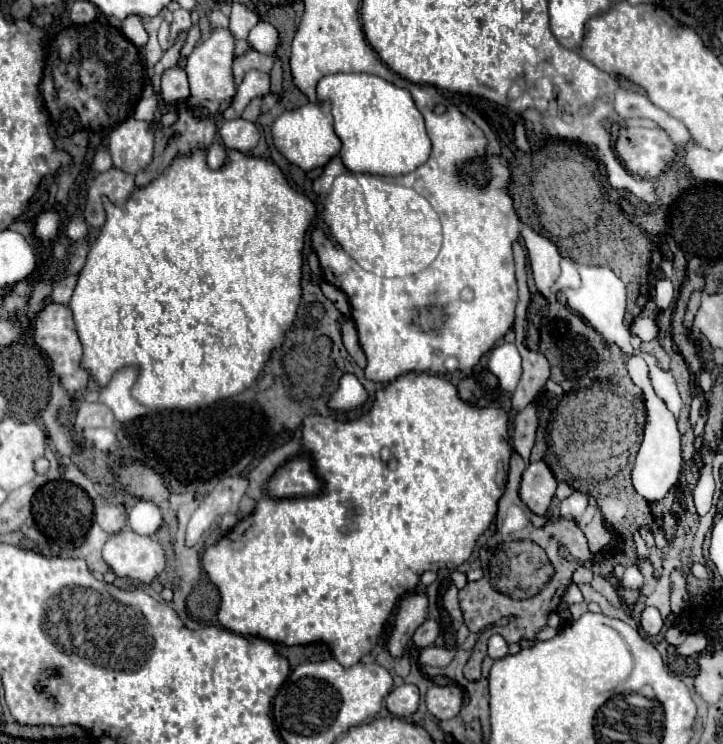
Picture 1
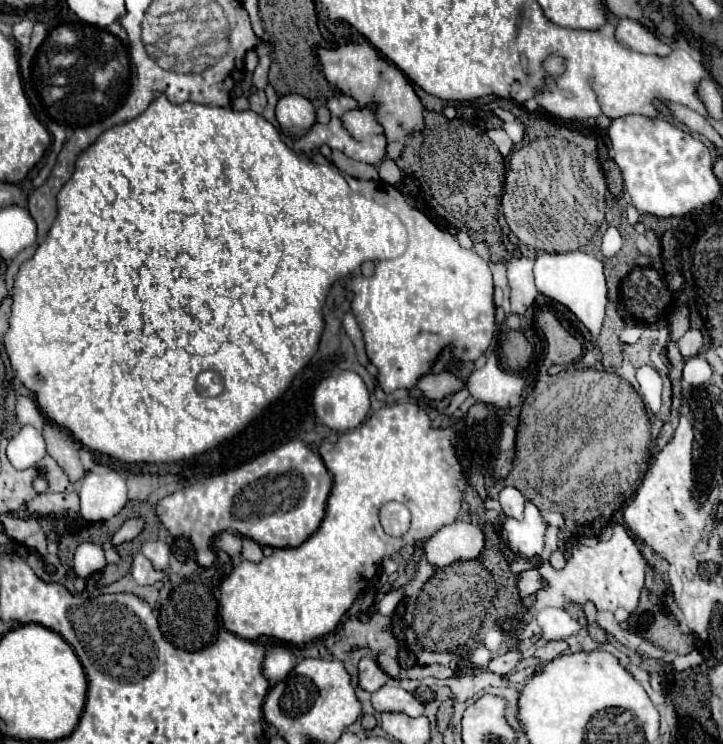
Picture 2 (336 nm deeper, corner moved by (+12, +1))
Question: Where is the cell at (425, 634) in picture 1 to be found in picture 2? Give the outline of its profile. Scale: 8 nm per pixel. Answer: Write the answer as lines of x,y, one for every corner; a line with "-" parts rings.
372,655
360,659
360,663
358,663
358,685
362,689
366,689
368,693
374,693
386,681
390,681
390,677
376,665
376,659

